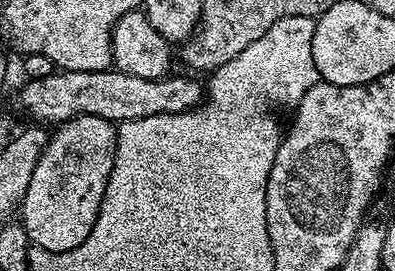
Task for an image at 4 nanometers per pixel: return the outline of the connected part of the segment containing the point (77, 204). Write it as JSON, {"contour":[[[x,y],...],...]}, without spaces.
{"contour":[[[99,117],[94,121],[86,121],[86,129],[82,129],[82,134],[77,134],[73,139],[67,139],[60,146],[59,169],[53,175],[39,176],[36,184],[27,191],[24,204],[20,209],[20,223],[26,228],[31,246],[47,249],[53,253],[63,253],[80,247],[80,243],[84,243],[84,239],[88,239],[98,218],[104,191],[110,182],[114,166],[114,152],[117,146],[118,134],[115,126]]]}

